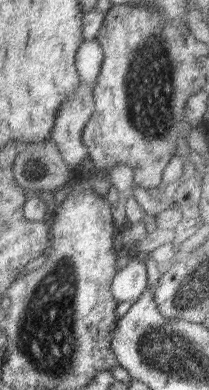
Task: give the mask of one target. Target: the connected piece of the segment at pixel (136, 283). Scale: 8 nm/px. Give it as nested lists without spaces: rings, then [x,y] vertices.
[[[131,258],[127,265],[114,275],[111,291],[118,302],[128,301],[133,305],[145,293],[146,283],[148,283],[146,264]]]

